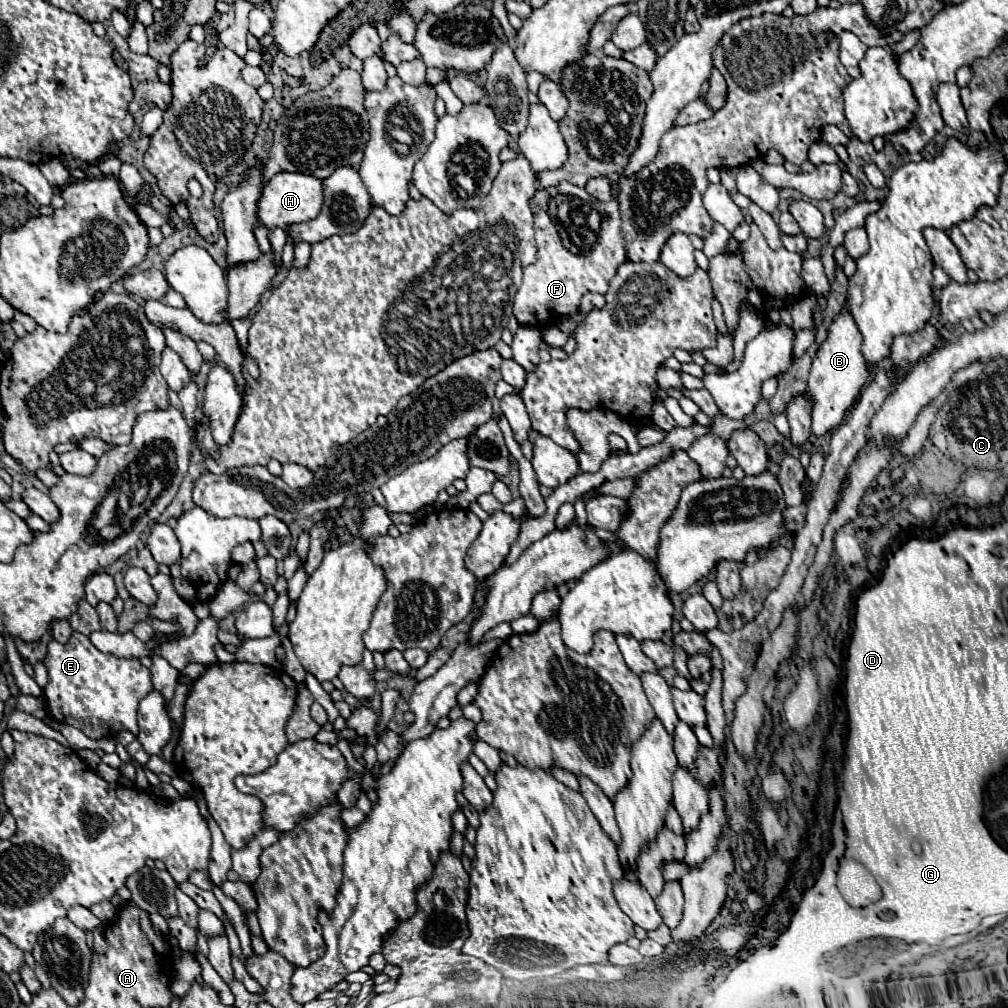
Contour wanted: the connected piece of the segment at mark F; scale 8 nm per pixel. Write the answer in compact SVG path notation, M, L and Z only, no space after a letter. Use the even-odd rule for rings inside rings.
M560 181L556 187L542 189L532 199L532 211L534 211L534 231L536 231L536 247L538 257L532 265L524 267L524 279L520 289L514 297L514 317L520 325L534 325L534 327L546 327L554 323L556 319L550 319L554 315L568 315L576 313L580 309L580 299L584 293L596 291L606 293L608 281L614 277L618 265L622 265L626 257L626 241L622 237L622 217L620 217L620 205L618 205L618 187L612 188L612 199L608 203L592 197L582 187L576 187L568 181ZM592 211L598 211L600 225L592 229L588 225L588 217Z

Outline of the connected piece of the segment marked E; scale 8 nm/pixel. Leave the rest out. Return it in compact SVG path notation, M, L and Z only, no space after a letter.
M74 633L66 645L54 639L48 643L46 667L48 685L44 697L54 721L68 723L96 741L114 737L120 731L138 735L138 703L154 689L150 671L138 659L118 661L116 655L110 657L110 653L98 651L86 635Z

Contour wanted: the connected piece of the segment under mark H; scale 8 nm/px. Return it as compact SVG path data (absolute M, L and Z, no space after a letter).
M278 173L274 175L262 189L258 199L258 223L276 229L276 227L288 227L292 223L310 221L320 213L322 205L322 181L304 173Z

